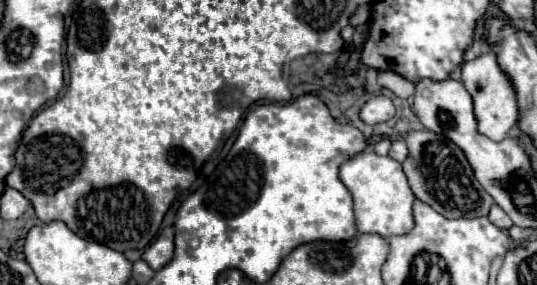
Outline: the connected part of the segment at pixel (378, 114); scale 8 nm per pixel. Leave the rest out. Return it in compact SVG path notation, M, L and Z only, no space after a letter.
M375 95L371 97L361 111L361 119L365 123L381 123L389 121L395 115L395 105L387 95Z

